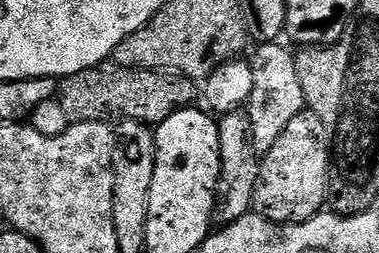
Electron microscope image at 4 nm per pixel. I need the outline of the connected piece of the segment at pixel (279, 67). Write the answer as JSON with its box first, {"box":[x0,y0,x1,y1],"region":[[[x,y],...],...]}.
{"box":[247,42,307,154],"region":[[[281,42],[257,44],[257,53],[251,56],[255,86],[251,86],[247,115],[253,131],[253,146],[258,154],[271,150],[279,134],[283,134],[292,120],[307,108],[303,85],[295,70],[295,55],[292,51],[288,52],[283,45]]]}

